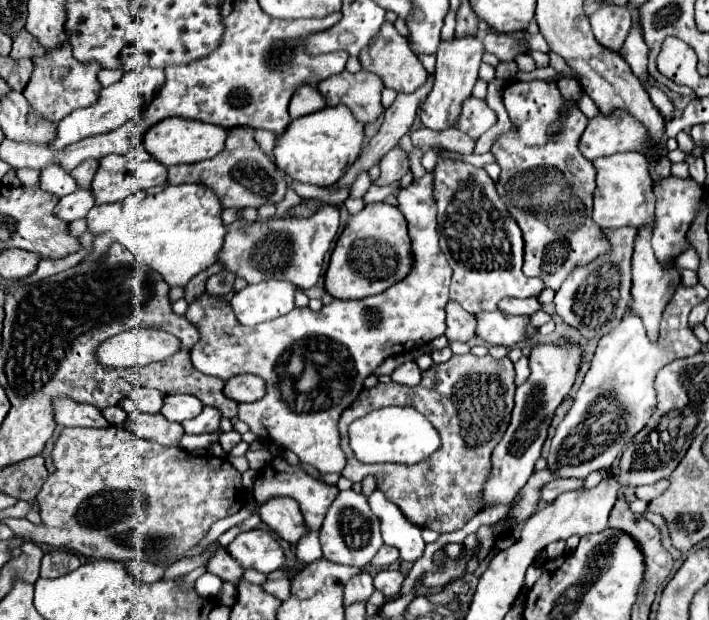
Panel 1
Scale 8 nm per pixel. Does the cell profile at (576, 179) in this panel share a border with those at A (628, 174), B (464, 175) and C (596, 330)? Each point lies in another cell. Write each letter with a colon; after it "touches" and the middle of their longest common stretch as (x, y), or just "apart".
A: touches (592, 196)
B: touches (521, 236)
C: touches (589, 260)

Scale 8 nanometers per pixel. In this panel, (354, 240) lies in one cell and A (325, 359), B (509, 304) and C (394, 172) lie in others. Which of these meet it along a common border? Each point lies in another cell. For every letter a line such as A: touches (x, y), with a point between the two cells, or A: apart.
A: touches (404, 277)
B: apart
C: apart

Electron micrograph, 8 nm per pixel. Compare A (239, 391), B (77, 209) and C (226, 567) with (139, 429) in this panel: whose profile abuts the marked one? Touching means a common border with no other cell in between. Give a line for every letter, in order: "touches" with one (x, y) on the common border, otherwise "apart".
A: apart
B: apart
C: apart

